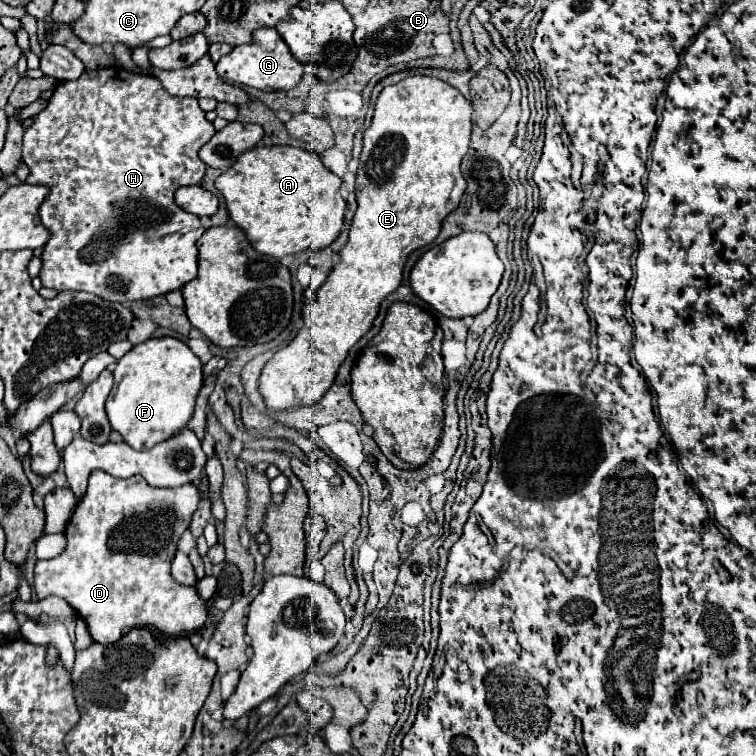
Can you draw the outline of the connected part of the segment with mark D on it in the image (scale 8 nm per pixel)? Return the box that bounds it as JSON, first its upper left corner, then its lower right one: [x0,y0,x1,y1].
[34,470,208,644]

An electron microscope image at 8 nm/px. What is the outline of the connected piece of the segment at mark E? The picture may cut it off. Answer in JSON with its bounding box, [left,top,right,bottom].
[258,76,472,410]

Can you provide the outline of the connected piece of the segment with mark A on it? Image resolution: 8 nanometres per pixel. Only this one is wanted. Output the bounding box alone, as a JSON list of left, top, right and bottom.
[216,146,346,258]

